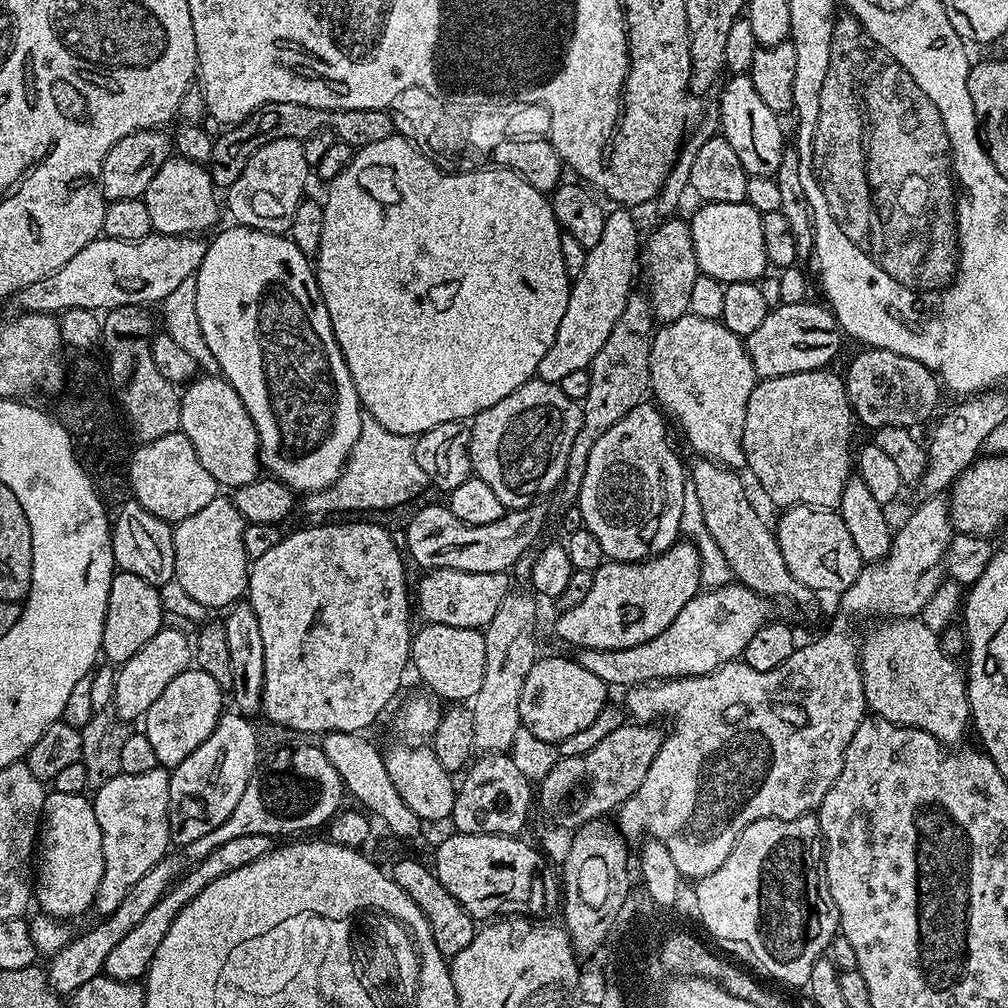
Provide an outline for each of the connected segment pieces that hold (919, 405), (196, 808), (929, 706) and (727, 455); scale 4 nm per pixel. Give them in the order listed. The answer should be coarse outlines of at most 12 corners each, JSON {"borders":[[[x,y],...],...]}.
{"borders":[[[865,347],[843,373],[857,421],[909,430],[942,385],[922,362]],[[221,713],[171,769],[170,842],[181,848],[238,806],[260,760],[249,717]],[[920,618],[860,644],[869,709],[959,745],[968,685]],[[719,320],[661,323],[650,392],[697,457],[745,467],[758,377]]]}

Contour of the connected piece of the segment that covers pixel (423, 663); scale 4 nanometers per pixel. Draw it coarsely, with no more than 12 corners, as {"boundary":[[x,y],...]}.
{"boundary":[[425,623],[411,667],[433,697],[470,702],[486,675],[478,628]]}

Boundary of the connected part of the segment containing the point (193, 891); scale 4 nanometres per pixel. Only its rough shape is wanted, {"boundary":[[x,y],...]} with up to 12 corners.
{"boundary":[[241,834],[210,850],[106,957],[103,975],[140,982],[174,918],[210,882],[274,847]]}

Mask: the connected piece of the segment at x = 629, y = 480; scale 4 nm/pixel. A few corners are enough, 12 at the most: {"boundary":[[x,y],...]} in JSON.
{"boundary":[[641,402],[591,447],[577,500],[605,557],[681,535],[686,466]]}

